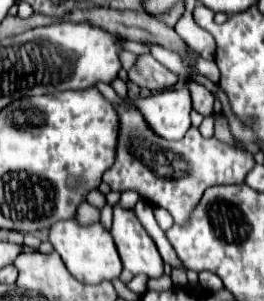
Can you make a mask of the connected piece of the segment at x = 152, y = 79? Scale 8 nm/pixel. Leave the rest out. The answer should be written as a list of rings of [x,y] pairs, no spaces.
[[[152,55],[138,57],[134,69],[128,75],[132,83],[136,83],[142,89],[150,89],[150,91],[162,91],[162,89],[176,85],[176,73],[166,69]]]

